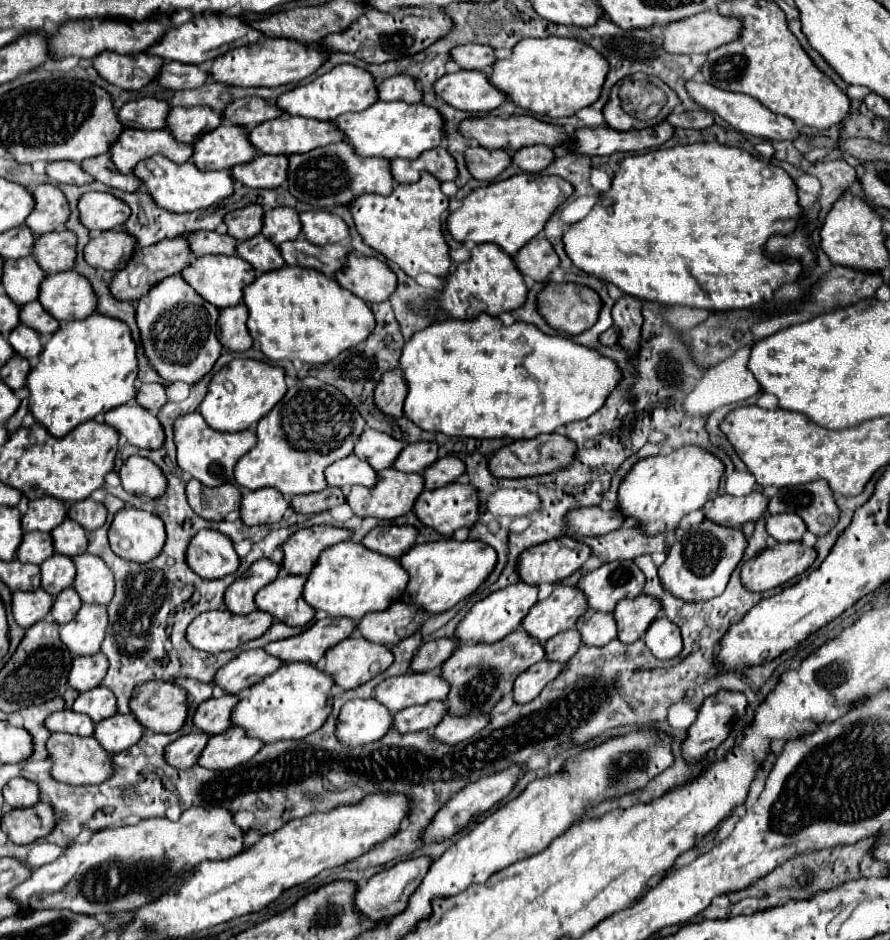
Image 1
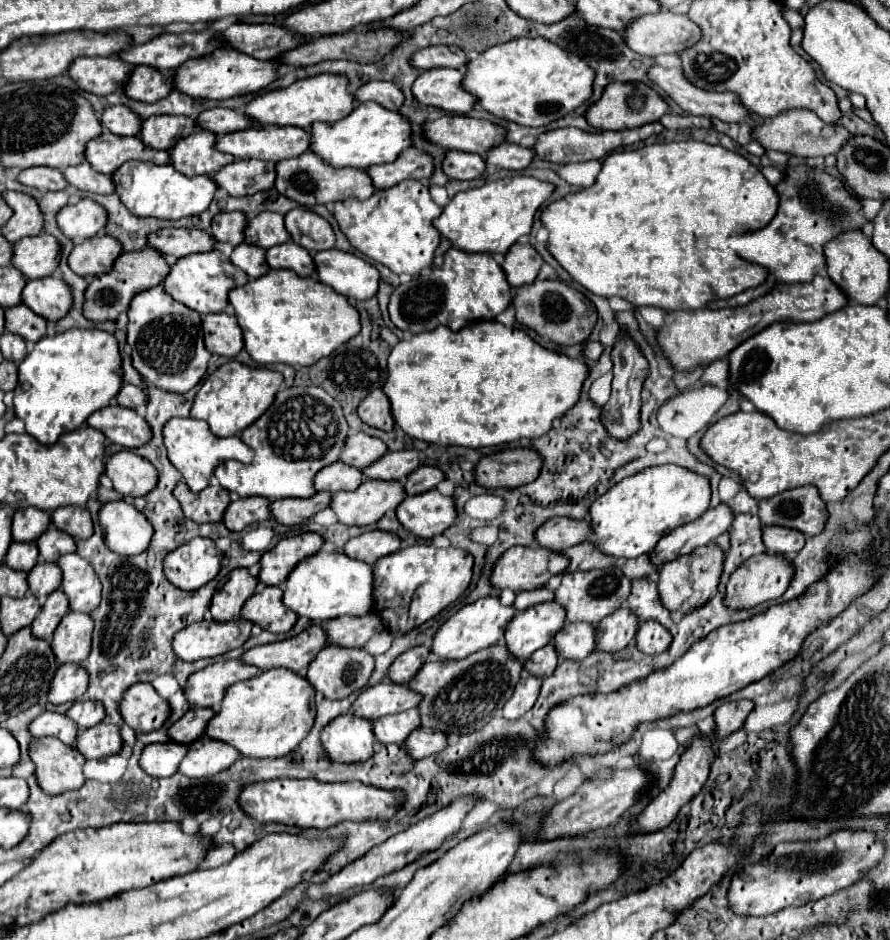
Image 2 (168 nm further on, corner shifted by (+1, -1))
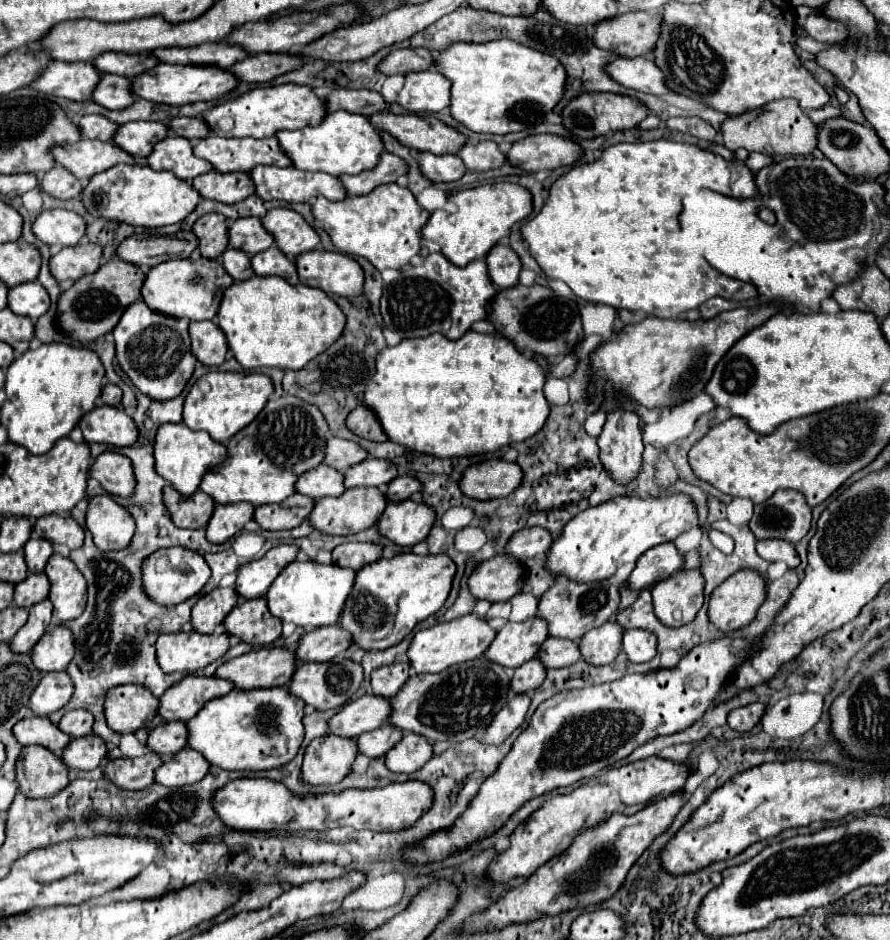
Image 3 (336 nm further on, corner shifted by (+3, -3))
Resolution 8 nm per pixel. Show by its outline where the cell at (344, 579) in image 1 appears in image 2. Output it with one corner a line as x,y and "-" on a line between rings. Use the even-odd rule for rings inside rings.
342,550
316,552
304,558
288,576
284,590
284,604
298,616
308,616
316,622
326,622
338,616
370,614
376,604
374,594
374,568
346,556

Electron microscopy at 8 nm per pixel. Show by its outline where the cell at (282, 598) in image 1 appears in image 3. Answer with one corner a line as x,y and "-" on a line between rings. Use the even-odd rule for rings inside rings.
264,598
244,600
222,622
224,632
246,644
272,644
282,634
282,624
270,616

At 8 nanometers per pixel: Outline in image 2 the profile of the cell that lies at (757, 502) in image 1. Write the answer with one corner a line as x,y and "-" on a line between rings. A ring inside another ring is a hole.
728,504
708,508
706,514
702,514
702,518
696,518
694,522
666,534
666,538
662,538
658,546
650,552
652,562
662,564
668,560
676,560
678,556
688,554
694,548
712,542
716,536
732,528
734,518
736,514

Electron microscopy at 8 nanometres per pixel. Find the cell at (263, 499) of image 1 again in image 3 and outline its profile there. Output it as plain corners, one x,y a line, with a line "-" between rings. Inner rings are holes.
226,504
216,506
212,518
206,524
206,538
212,544
224,544
238,534
248,520
252,520
252,504

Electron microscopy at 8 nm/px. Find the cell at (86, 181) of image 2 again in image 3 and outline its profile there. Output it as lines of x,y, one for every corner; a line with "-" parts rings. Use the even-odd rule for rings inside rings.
54,166
52,170
44,172
44,176
40,178
40,188
42,188
42,192
46,192
54,198
70,200
82,192
84,184
80,180
76,180
68,170

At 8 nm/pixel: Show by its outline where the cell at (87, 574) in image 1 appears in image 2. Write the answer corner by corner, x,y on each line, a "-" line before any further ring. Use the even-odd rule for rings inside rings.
66,554
58,560
64,572
62,590
70,600
70,610
90,614
102,600
102,584
94,568
78,554

